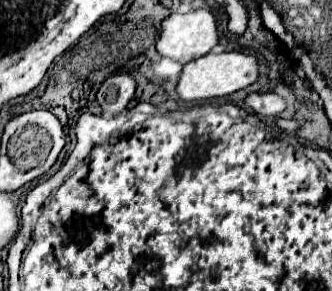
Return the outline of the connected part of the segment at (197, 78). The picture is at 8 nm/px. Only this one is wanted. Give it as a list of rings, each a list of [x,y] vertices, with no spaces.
[[[207,53],[199,59],[189,61],[177,81],[177,95],[183,101],[199,101],[211,97],[223,97],[251,85],[257,79],[257,59],[245,53]]]

